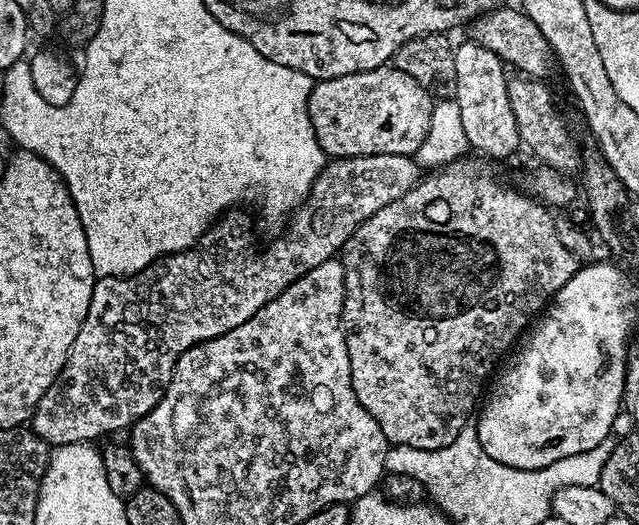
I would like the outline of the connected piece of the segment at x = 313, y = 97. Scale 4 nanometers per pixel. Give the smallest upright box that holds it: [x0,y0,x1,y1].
[306,66,435,158]

